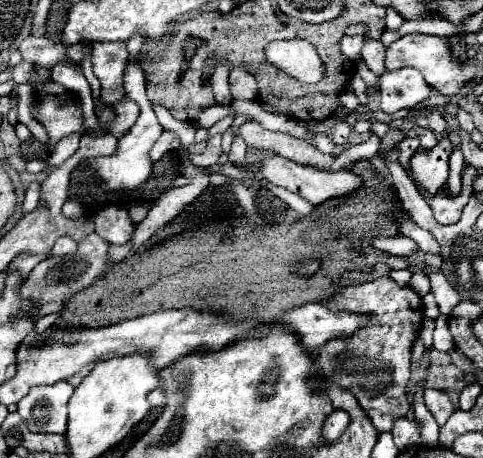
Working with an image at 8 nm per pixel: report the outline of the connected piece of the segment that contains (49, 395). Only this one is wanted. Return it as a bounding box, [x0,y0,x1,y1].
[18,380,74,434]

